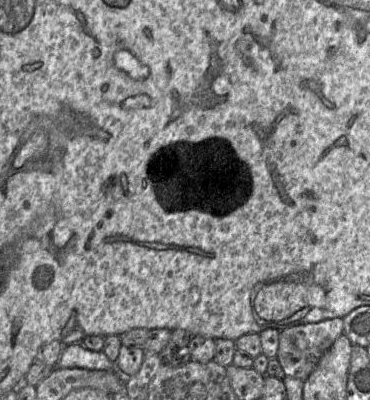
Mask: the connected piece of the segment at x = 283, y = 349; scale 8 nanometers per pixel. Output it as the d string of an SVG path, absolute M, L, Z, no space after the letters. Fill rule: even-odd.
M343 318L289 326L279 333L276 358L286 376L307 379L324 352L343 333Z

